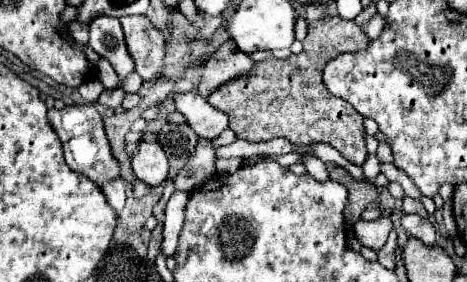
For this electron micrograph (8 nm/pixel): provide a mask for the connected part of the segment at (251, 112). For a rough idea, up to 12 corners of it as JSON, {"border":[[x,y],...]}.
{"border":[[352,20],[308,26],[300,54],[256,62],[208,96],[236,138],[326,142],[362,166],[362,116],[324,66],[368,46]]}

